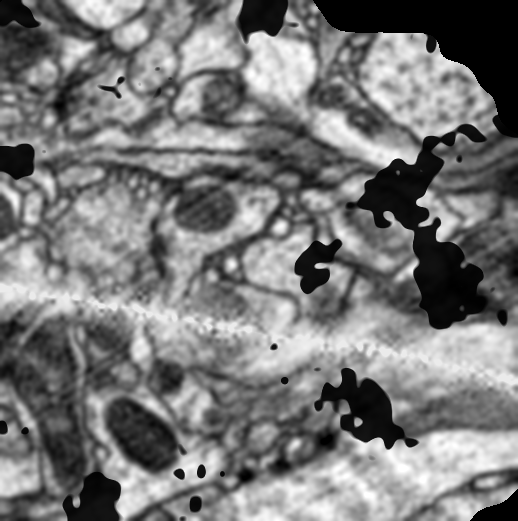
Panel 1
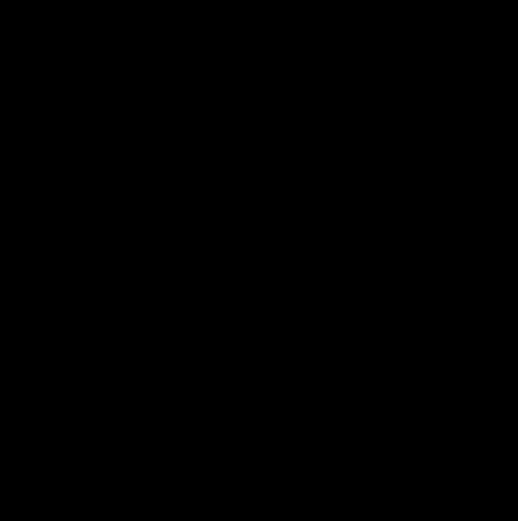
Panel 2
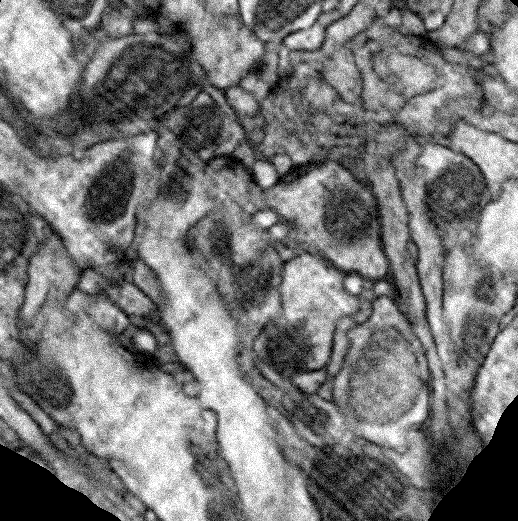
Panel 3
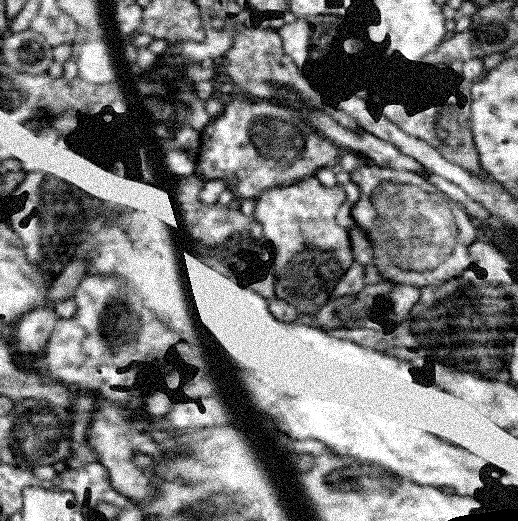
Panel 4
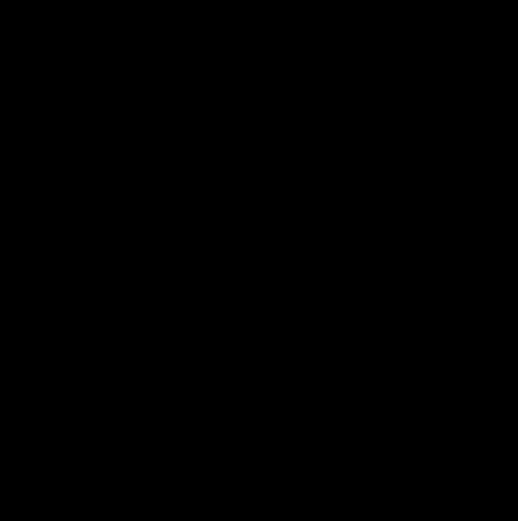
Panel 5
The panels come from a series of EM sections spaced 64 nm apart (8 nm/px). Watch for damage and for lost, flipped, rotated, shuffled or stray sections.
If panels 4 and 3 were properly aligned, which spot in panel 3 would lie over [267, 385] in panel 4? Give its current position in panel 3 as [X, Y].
[235, 396]

